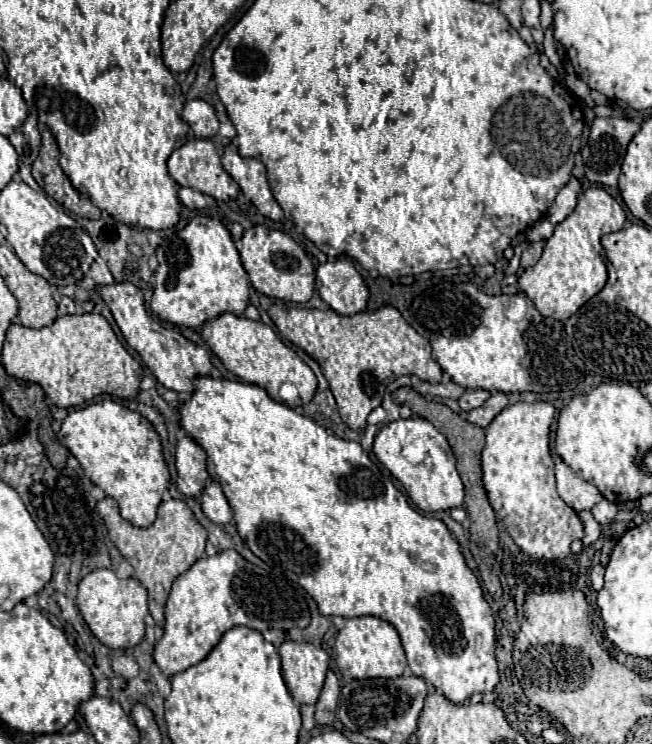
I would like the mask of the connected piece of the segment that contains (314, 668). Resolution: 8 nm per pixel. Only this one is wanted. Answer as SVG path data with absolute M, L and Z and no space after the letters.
M285 641L279 647L281 673L295 703L315 703L329 669L329 655L313 643Z

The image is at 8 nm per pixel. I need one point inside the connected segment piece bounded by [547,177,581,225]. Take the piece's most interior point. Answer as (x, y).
(565, 202)

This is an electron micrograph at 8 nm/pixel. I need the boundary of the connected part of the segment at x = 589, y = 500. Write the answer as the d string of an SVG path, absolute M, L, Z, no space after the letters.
M563 461L555 463L555 473L557 473L559 497L575 511L593 509L603 499L603 495L597 491L597 487L579 479Z

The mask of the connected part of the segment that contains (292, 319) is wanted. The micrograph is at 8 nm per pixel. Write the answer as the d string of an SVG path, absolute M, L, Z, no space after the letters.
M275 301L269 307L269 317L283 339L301 347L319 363L331 385L343 423L355 431L365 429L367 415L381 405L387 383L395 381L397 377L417 375L421 381L441 381L443 371L431 357L429 341L421 337L391 305L385 305L373 313L345 317L333 309L299 309L285 307L281 301Z

